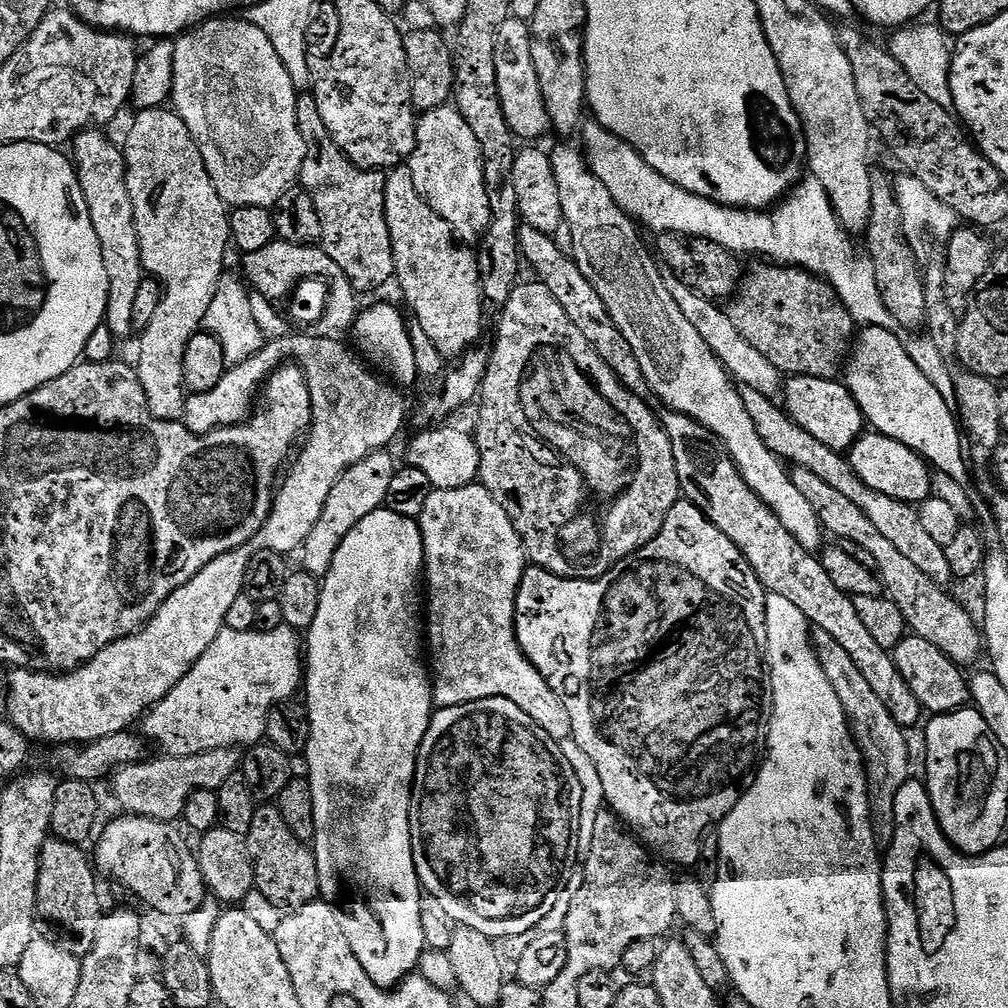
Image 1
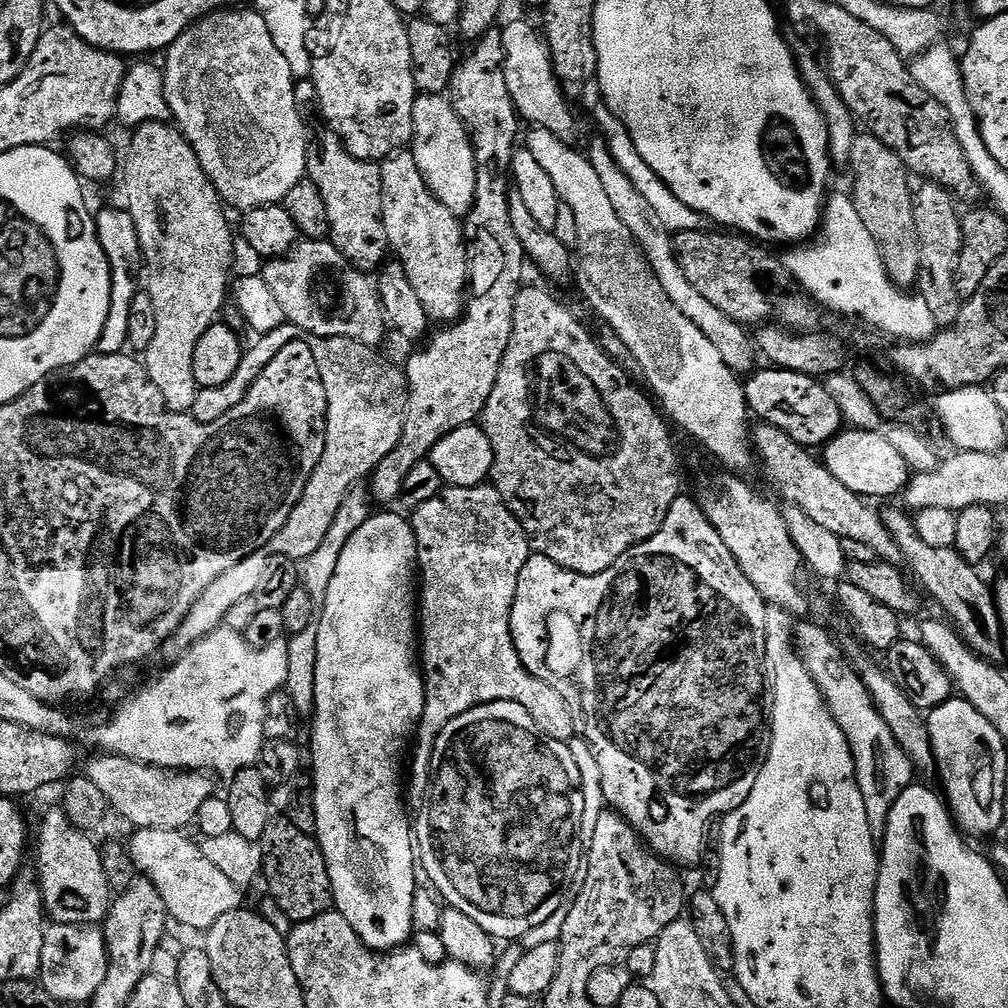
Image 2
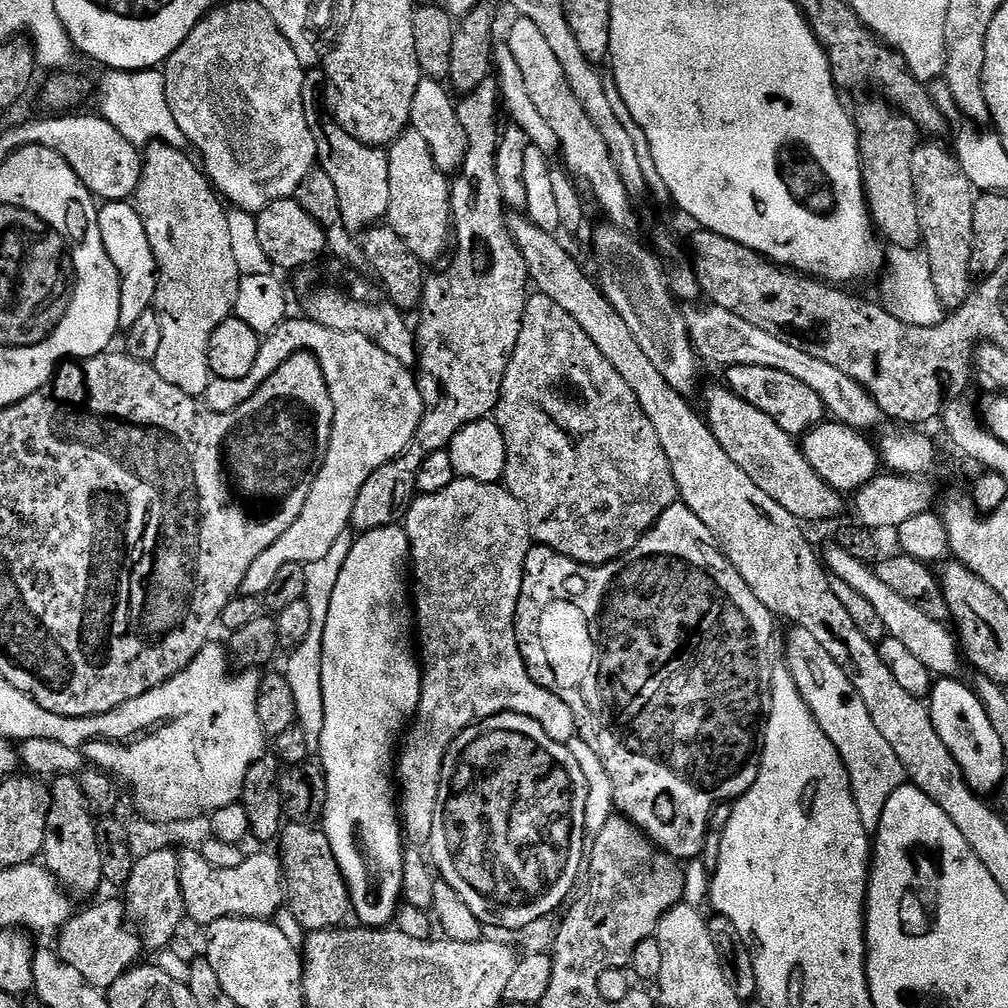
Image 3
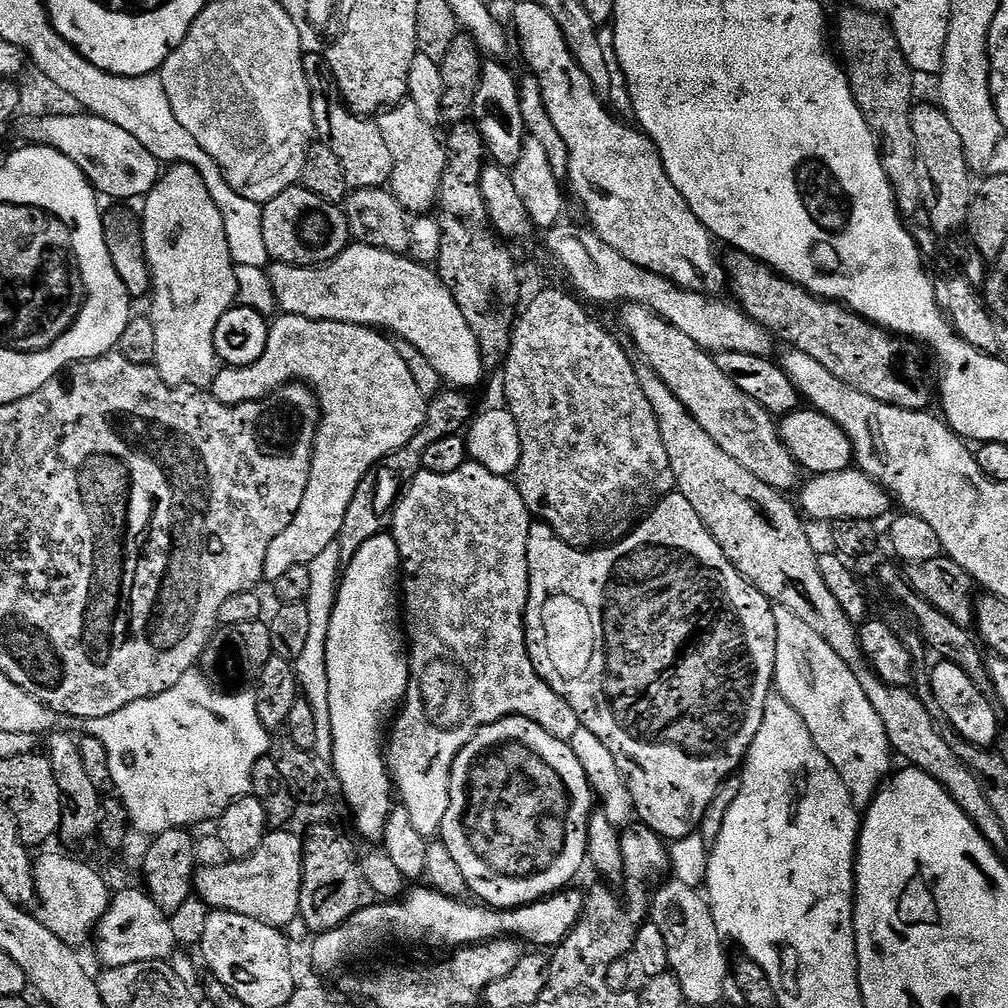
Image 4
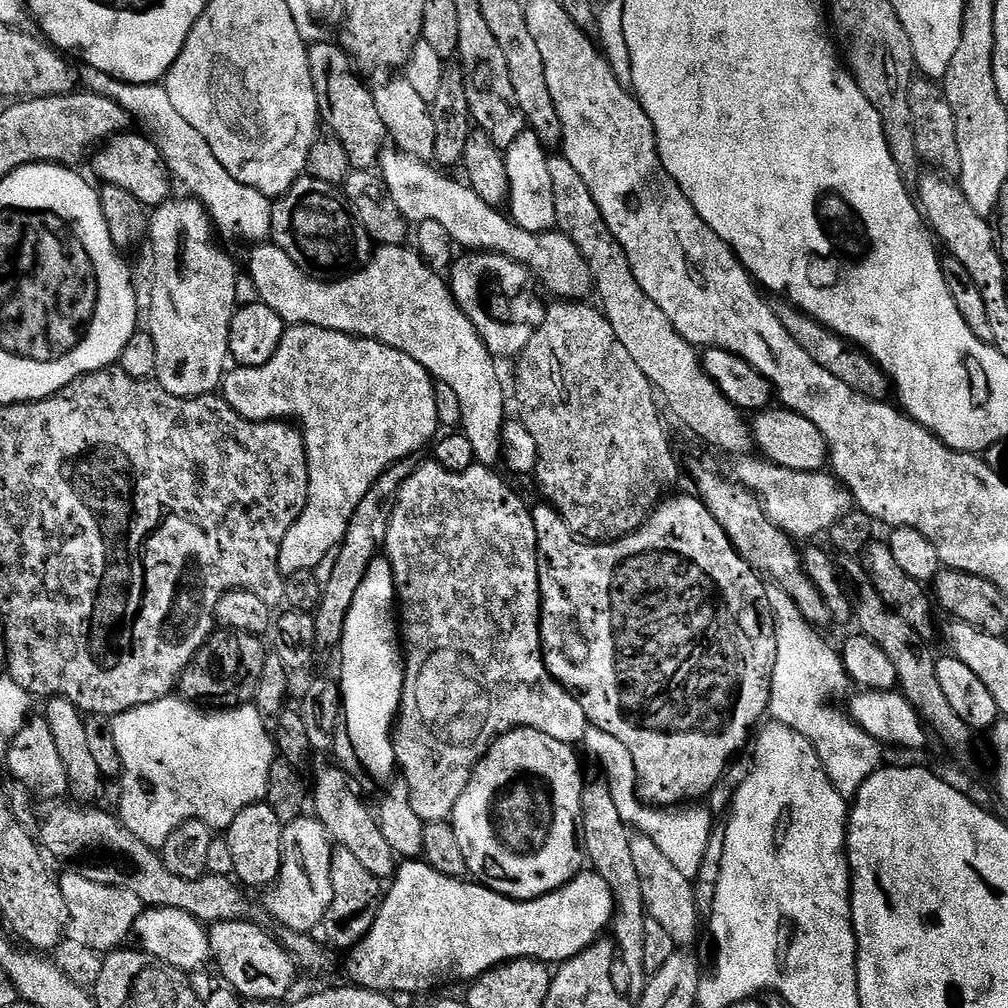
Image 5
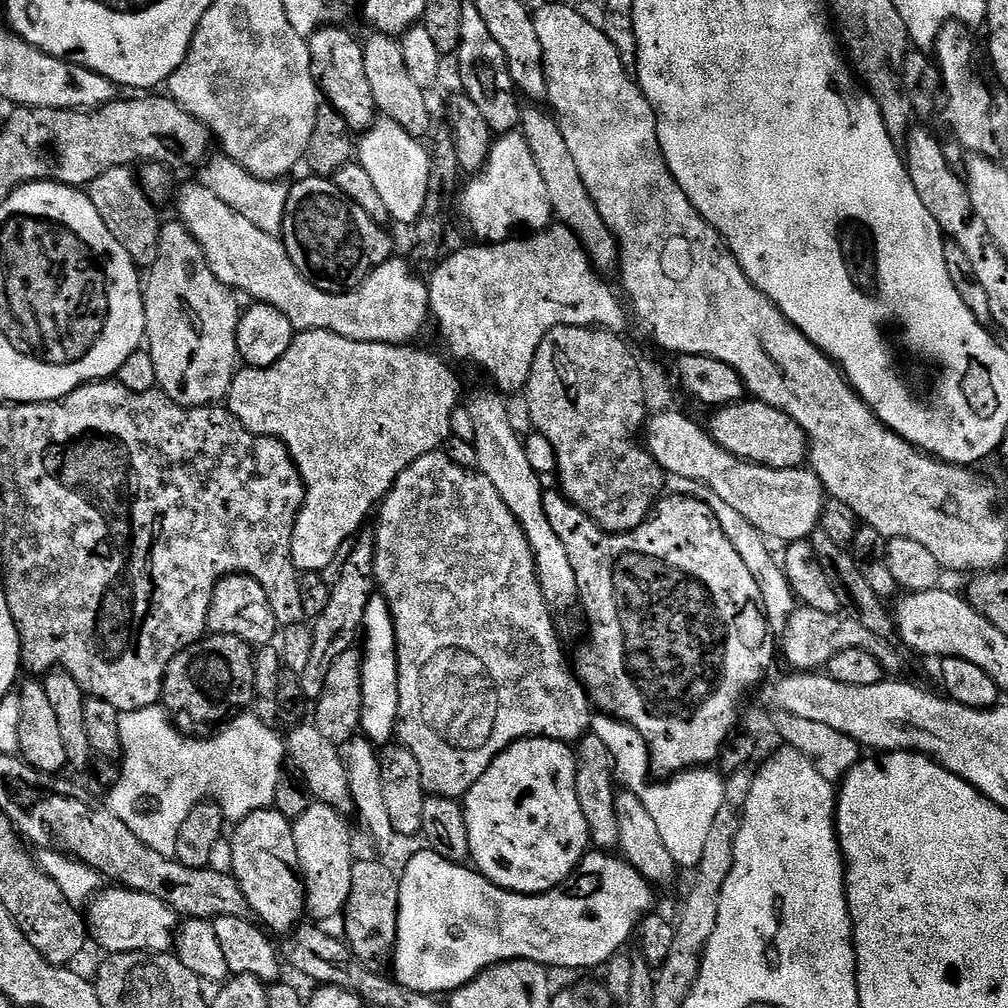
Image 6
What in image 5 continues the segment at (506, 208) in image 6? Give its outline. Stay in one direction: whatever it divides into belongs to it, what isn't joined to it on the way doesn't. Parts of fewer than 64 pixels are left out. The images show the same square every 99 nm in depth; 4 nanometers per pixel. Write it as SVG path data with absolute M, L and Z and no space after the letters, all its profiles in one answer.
M525 130L506 150L504 157L508 171L506 208L510 213L511 221L522 230L549 233L556 228L554 190L550 183L548 158L549 153L538 140L538 136L529 130Z

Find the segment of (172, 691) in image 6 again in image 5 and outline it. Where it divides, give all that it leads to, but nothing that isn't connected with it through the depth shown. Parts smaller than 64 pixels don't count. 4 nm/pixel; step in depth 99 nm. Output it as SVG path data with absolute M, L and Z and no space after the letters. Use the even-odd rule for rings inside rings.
M248 630L213 631L192 662L184 667L184 673L178 681L179 695L196 702L204 702L200 700L208 700L213 696L216 700L224 699L225 705L228 706L236 706L247 701L255 693L258 682L262 678L266 644L265 641L263 644L260 640L263 639L259 635ZM208 670L212 670L212 676Z

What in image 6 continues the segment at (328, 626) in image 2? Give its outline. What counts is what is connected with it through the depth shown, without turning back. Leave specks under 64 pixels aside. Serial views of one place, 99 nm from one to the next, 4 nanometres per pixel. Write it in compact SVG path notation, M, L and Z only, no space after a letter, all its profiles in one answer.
M374 594L366 606L362 629L362 714L359 731L372 744L384 746L396 736L396 722L400 718L398 698L398 658L396 657L396 631L386 598Z

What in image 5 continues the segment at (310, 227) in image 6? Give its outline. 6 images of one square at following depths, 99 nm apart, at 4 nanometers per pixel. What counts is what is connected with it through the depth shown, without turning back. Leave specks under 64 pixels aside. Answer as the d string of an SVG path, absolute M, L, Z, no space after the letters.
M301 178L292 185L289 192L284 193L272 206L271 243L282 249L303 272L314 274L315 279L327 281L329 278L351 276L360 271L374 255L374 245L364 228L354 222L354 217L346 207L345 201L329 185L311 178Z

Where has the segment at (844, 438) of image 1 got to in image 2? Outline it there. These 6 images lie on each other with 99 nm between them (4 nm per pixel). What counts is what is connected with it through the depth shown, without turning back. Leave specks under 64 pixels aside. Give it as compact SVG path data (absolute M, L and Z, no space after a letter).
M775 366L762 368L753 371L743 381L748 410L753 417L760 416L756 418L765 424L774 425L790 438L794 438L794 442L809 450L816 450L827 444L845 427L842 410L839 409L826 384L817 377Z

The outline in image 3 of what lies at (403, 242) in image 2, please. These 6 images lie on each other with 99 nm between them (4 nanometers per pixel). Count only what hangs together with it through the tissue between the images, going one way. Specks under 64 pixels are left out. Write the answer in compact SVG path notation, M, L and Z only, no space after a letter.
M405 130L394 143L387 145L386 151L390 162L387 227L392 228L406 246L410 246L410 254L414 254L421 264L431 266L435 260L443 261L454 236L449 177L434 162L426 138L415 130Z

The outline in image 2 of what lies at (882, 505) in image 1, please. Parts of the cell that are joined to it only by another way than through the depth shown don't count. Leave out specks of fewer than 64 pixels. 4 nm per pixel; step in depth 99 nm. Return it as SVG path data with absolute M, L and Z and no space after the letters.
M903 507L883 509L882 515L886 530L890 530L903 563L908 563L907 571L914 577L915 583L936 599L937 606L945 612L943 615L968 644L971 652L976 652L984 660L1000 662L1004 656L1006 633L1000 625L993 589L976 573L979 572L977 565L966 562L966 558L962 558L962 554L958 554L955 548L938 550L929 543L922 542L915 519Z

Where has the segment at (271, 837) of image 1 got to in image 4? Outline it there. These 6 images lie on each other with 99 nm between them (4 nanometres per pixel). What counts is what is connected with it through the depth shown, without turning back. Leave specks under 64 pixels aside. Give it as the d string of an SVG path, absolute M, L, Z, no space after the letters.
M320 824L304 840L304 863L306 871L299 919L306 922L309 933L333 932L340 925L347 924L361 907L362 879L357 861L352 861L352 856L348 853L348 848L344 845L344 840L340 837L339 832L328 824Z

